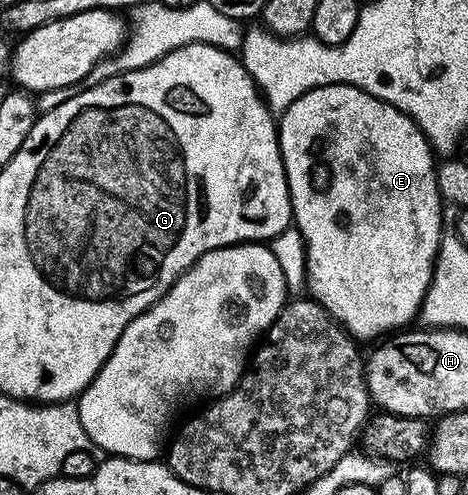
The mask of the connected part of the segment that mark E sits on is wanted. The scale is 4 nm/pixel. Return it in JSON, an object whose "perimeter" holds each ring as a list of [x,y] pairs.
{"perimeter":[[[344,84],[321,86],[304,92],[304,96],[296,99],[281,114],[277,128],[278,151],[282,154],[286,183],[290,189],[290,203],[294,209],[292,222],[302,234],[302,239],[305,242],[306,278],[304,286],[306,290],[310,289],[309,297],[313,301],[319,302],[334,318],[334,321],[339,323],[342,329],[355,340],[378,337],[381,339],[391,332],[398,332],[409,327],[413,323],[410,321],[419,317],[426,289],[430,286],[430,279],[434,277],[434,263],[444,233],[444,227],[442,227],[444,203],[442,197],[438,195],[436,154],[429,140],[426,139],[426,135],[406,111],[398,110],[392,104],[388,104],[360,88]]]}

